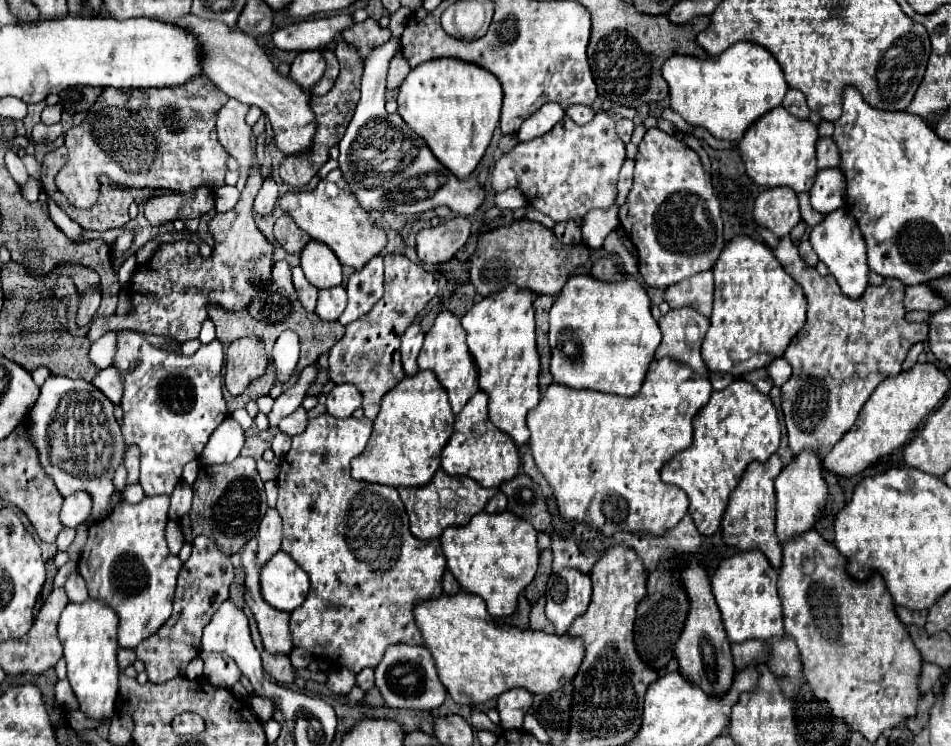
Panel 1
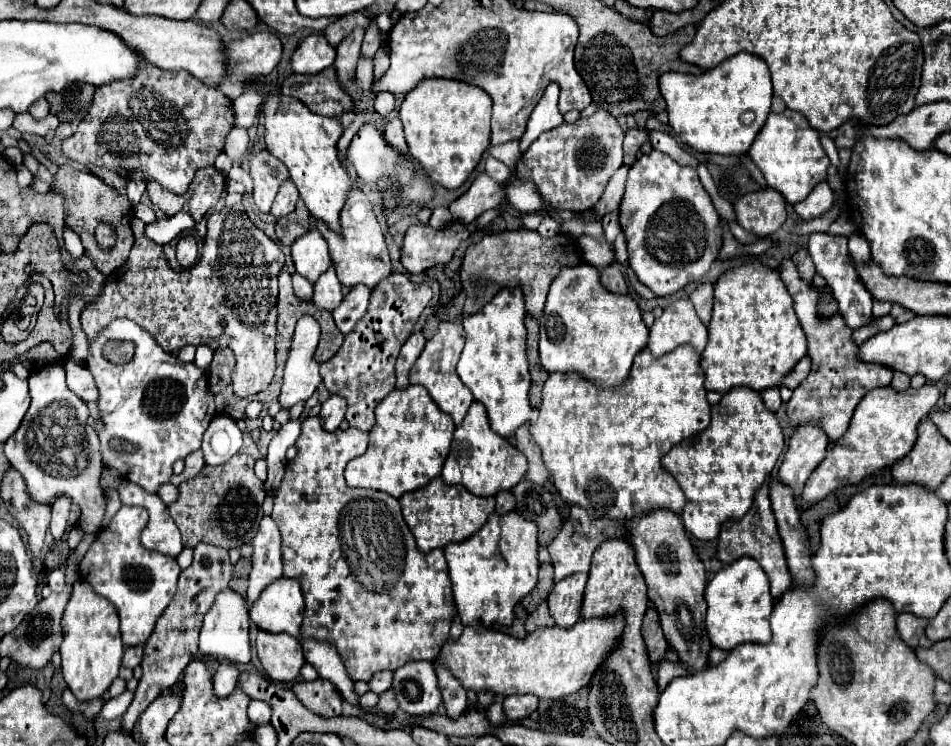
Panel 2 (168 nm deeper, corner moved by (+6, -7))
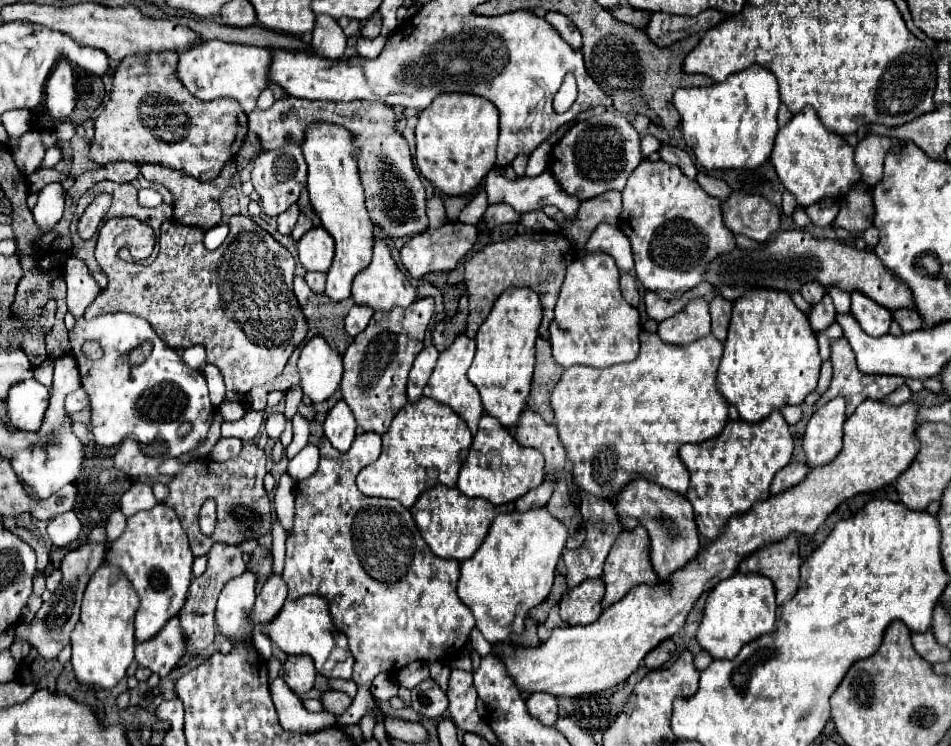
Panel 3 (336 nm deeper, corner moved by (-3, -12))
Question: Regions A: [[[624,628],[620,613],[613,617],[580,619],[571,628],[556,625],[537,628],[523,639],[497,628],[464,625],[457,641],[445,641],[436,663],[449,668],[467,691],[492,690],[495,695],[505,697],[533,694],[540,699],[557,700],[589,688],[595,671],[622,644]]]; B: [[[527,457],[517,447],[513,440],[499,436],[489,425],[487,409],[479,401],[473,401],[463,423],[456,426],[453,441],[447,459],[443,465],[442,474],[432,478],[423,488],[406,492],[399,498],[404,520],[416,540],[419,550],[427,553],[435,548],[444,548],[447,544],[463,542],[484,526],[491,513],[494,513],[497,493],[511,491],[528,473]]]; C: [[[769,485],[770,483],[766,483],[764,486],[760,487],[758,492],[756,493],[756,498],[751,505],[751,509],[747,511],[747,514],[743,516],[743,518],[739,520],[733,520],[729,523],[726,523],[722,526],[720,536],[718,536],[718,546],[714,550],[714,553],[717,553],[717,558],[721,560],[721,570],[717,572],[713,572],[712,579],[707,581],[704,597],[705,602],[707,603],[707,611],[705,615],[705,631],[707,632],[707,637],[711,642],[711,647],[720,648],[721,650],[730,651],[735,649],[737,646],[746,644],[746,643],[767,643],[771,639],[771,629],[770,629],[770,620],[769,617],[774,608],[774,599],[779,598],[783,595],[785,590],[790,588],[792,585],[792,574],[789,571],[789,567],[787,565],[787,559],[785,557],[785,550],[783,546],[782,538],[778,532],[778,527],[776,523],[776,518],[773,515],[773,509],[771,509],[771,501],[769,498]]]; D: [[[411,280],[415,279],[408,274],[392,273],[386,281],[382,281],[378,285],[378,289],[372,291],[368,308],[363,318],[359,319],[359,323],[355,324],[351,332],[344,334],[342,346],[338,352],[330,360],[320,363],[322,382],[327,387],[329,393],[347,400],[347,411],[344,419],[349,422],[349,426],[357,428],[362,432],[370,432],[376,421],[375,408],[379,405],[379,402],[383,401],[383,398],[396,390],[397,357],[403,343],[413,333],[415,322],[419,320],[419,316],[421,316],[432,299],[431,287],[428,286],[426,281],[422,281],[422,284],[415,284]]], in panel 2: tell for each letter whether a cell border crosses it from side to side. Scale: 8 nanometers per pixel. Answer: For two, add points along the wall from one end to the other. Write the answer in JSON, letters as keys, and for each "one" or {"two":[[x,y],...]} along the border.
{"A":"one","B":{"two":[[440,477],[447,483],[463,485],[476,495],[484,497],[493,496]]},"C":{"two":[[721,565],[730,563],[738,557],[751,557],[766,575],[769,593],[773,599]]},"D":"one"}

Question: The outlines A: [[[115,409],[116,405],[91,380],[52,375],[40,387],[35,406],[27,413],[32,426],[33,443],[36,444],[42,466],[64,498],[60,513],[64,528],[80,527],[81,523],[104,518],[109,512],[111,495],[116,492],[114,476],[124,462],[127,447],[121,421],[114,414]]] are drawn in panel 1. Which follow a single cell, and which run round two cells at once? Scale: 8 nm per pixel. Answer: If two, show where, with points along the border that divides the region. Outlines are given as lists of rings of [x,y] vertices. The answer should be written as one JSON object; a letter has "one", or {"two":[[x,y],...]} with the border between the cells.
{"A":{"two":[[64,498],[76,490],[84,490],[92,499],[92,518]]}}

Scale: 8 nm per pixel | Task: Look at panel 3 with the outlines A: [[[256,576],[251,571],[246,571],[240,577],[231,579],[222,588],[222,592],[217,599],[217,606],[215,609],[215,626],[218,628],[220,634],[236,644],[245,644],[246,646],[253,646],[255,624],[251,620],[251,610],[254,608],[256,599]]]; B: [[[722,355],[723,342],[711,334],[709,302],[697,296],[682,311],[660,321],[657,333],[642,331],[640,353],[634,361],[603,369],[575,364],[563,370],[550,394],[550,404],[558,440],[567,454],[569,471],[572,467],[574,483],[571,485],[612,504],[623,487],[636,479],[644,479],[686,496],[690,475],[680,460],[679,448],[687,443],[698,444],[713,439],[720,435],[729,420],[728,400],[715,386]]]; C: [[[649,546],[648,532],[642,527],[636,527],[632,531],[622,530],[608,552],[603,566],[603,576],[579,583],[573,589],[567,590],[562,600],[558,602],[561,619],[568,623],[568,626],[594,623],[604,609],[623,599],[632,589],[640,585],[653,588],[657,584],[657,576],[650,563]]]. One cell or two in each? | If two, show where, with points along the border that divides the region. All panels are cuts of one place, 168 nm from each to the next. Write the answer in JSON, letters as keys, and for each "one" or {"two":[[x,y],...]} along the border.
{"A":"one","B":{"two":[[657,333],[665,342],[676,346],[684,346],[697,338],[710,334]]},"C":{"two":[[602,577],[604,585],[604,593],[600,601],[602,610]]}}

